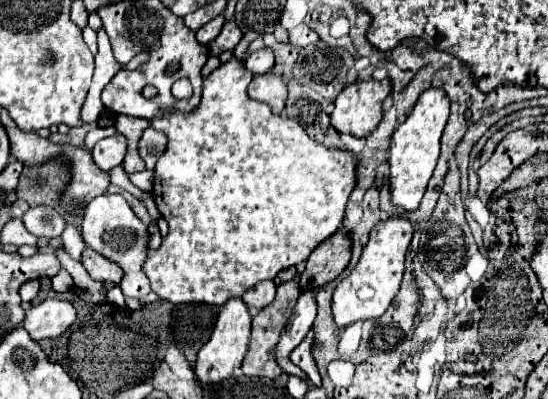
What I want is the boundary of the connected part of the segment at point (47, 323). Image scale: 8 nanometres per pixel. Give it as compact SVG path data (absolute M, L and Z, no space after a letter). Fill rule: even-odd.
M47 299L25 313L25 331L33 341L59 337L75 321L75 309L69 301Z

